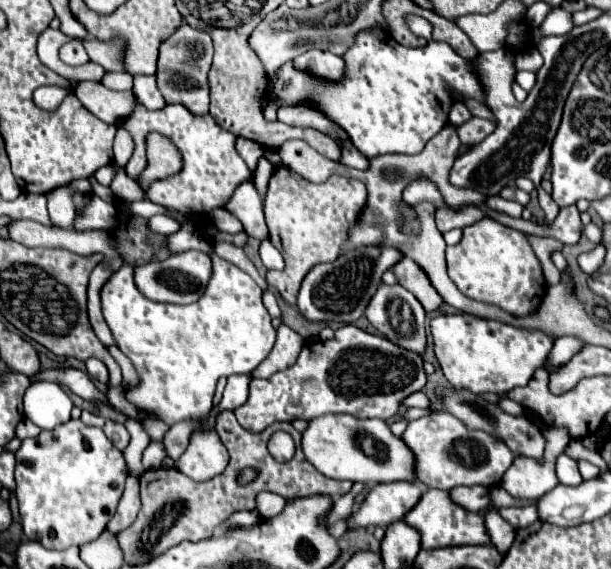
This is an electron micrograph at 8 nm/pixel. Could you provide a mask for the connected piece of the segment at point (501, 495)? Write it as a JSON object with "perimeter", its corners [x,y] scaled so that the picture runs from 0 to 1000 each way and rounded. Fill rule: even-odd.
{"perimeter":[[[807,856],[807,859],[800,859],[800,866],[804,866],[804,891],[810,891],[810,895],[840,891],[840,888],[872,888],[876,884],[876,880],[849,880],[849,877],[840,877],[820,856]]]}

